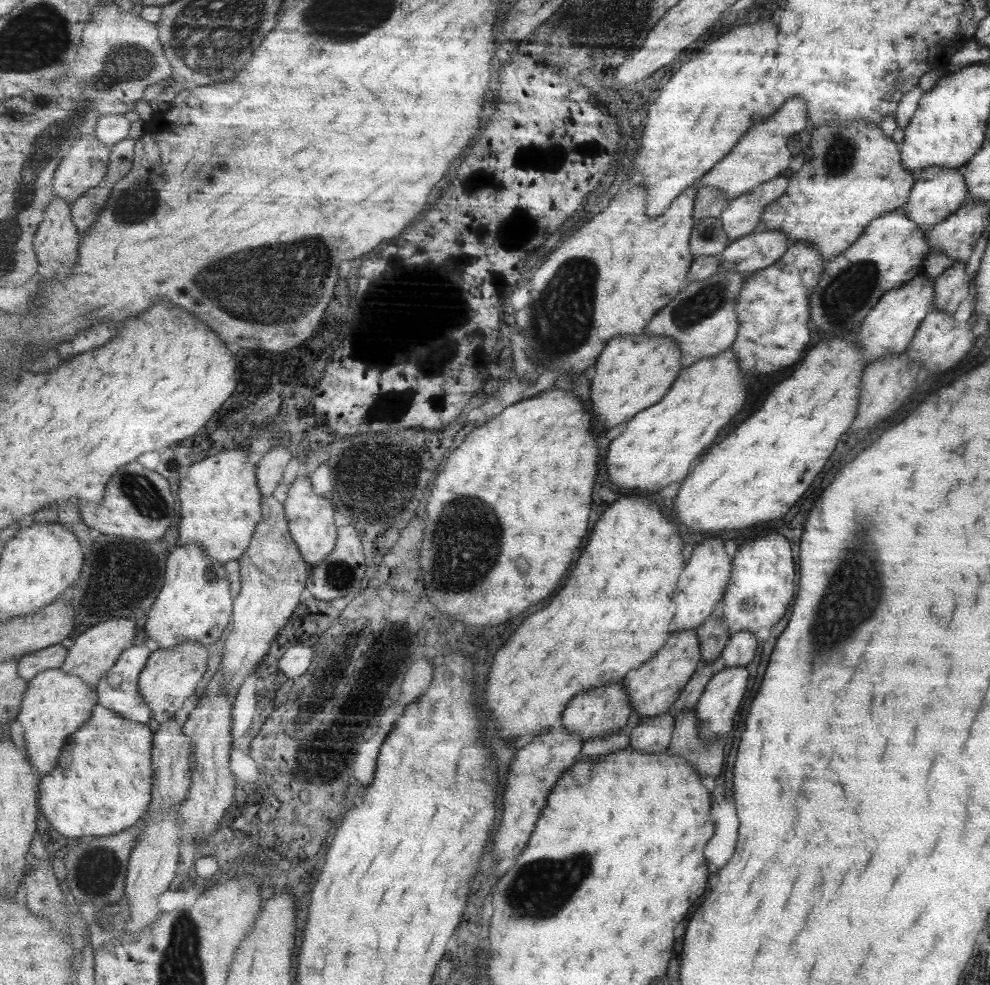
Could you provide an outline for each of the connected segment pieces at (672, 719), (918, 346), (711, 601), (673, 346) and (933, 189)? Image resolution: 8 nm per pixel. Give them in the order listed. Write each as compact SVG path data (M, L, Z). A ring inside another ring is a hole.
M670 713L647 717L633 728L629 746L644 753L662 753L670 748L676 727L676 717Z
M937 309L931 311L920 322L916 334L912 338L911 344L908 345L905 354L910 358L912 363L920 366L922 374L926 371L935 374L935 372L943 372L947 368L951 368L957 360L961 360L973 346L973 334L971 334L971 324L973 318L969 318L967 322L956 322L952 316L946 315Z
M707 538L699 542L691 552L689 568L685 564L685 570L681 572L681 582L677 582L677 598L674 598L677 603L674 632L696 629L718 607L731 575L732 559L725 554L719 538Z
M646 332L641 336L625 334L613 338L601 354L597 376L593 380L593 412L601 426L615 428L642 410L661 402L673 388L680 369L683 368L678 342L669 337L657 337ZM597 408L597 410L595 410Z
M926 166L916 173L908 200L901 207L908 217L916 222L922 231L928 231L938 222L945 221L949 215L956 212L967 200L968 185L959 169L948 169L942 166Z

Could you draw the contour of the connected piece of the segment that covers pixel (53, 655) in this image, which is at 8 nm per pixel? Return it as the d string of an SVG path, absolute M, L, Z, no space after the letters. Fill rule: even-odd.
M55 645L19 658L20 675L32 681L40 672L49 669L61 669L66 663L70 648Z

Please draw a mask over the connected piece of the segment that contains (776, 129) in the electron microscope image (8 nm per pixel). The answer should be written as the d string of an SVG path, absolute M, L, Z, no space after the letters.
M789 98L789 102L785 102L785 106L781 106L781 110L773 114L773 118L767 118L765 122L753 126L753 130L749 130L749 134L745 134L741 142L737 141L727 156L721 158L703 174L699 180L700 186L712 186L717 191L723 191L726 200L729 201L747 193L752 186L781 176L781 172L789 166L789 158L791 158L787 150L787 140L793 134L801 132L805 124L807 124L805 102L801 98Z

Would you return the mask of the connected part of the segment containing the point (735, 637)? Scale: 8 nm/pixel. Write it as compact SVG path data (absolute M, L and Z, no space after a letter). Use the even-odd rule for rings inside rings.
M748 630L729 635L719 658L725 667L744 667L755 656L755 635Z

